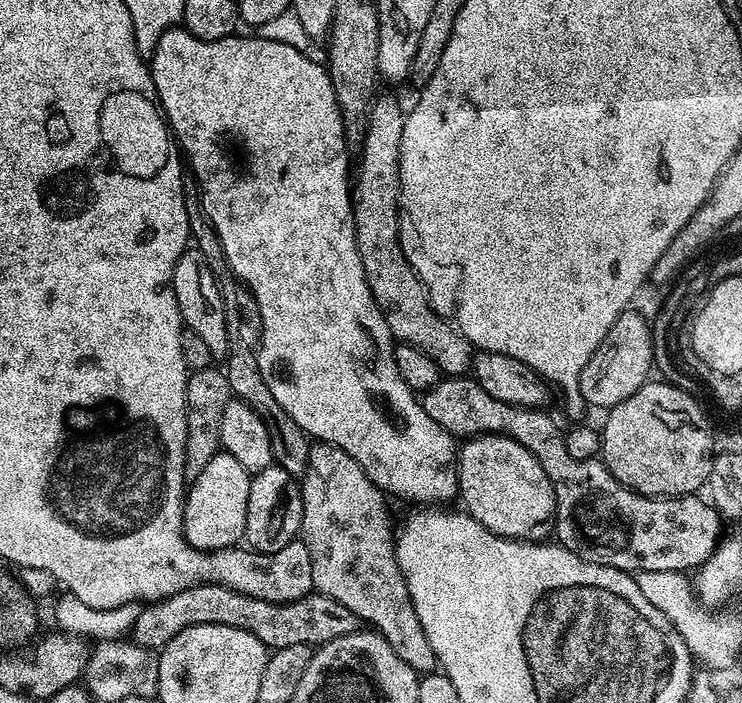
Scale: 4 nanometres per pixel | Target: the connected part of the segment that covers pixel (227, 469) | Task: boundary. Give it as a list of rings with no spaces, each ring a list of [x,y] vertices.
[[[223,450],[194,478],[184,497],[184,537],[188,544],[203,552],[217,552],[239,545],[246,530],[246,502],[250,502],[252,476],[230,454]]]

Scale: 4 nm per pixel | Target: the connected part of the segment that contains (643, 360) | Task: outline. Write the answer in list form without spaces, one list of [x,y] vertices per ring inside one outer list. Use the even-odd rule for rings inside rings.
[[[635,310],[623,312],[610,326],[606,338],[594,350],[590,362],[580,375],[580,393],[585,405],[594,405],[606,408],[618,406],[618,402],[626,402],[634,390],[638,390],[642,385],[649,383],[648,371],[654,367],[652,357],[653,329],[649,321],[644,321],[644,316]]]

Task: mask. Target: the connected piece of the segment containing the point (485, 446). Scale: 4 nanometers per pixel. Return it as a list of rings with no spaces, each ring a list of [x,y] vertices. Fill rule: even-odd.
[[[478,436],[468,438],[458,448],[458,471],[460,474],[459,499],[464,499],[463,511],[473,516],[486,530],[495,536],[505,536],[511,540],[532,540],[532,488],[552,488],[546,470],[538,466],[538,458],[509,436]]]

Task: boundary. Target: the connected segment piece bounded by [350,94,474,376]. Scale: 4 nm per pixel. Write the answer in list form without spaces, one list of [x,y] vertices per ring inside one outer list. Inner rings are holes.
[[[380,94],[372,101],[366,138],[358,150],[360,165],[357,168],[355,165],[354,183],[350,188],[358,258],[362,258],[366,282],[374,294],[378,310],[382,310],[382,318],[386,318],[386,326],[390,326],[393,341],[418,346],[422,354],[438,362],[444,376],[468,376],[474,359],[472,343],[460,333],[459,327],[453,326],[433,308],[427,288],[402,250],[400,151],[405,115],[405,109],[400,109],[399,102],[392,96]]]

